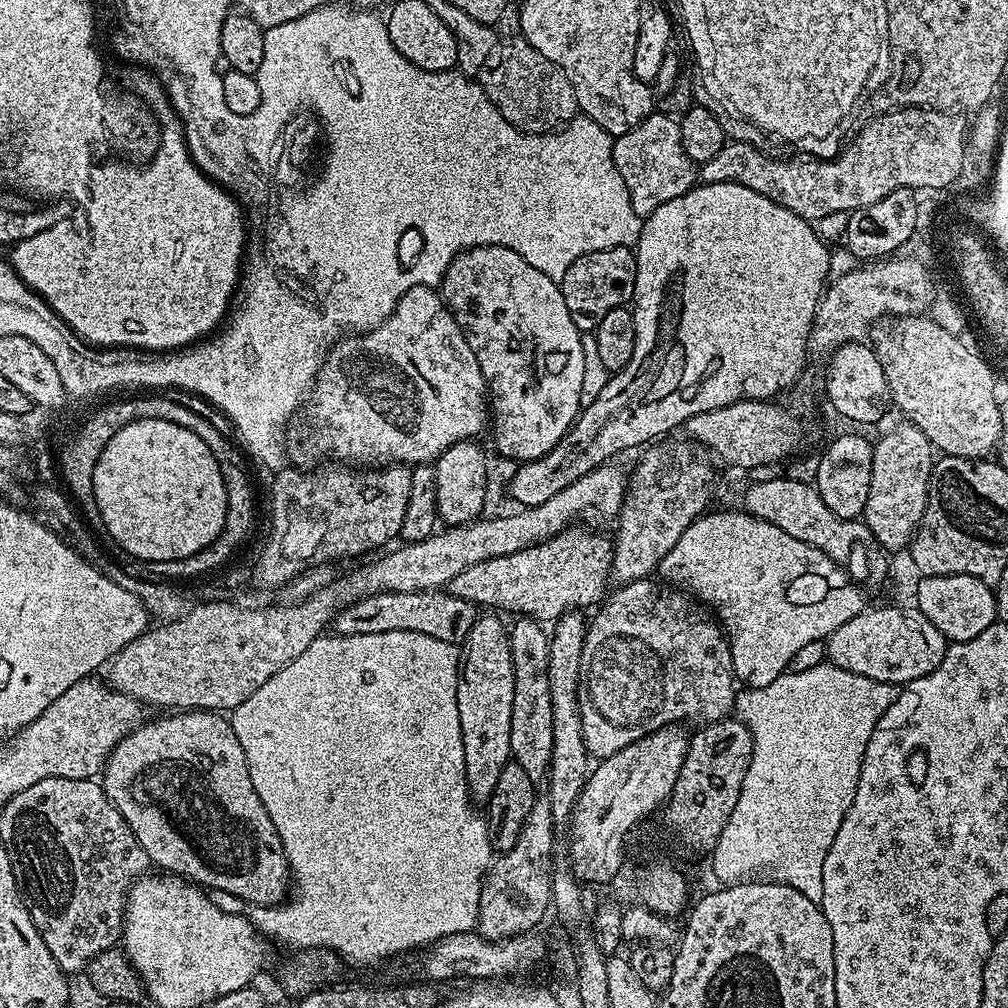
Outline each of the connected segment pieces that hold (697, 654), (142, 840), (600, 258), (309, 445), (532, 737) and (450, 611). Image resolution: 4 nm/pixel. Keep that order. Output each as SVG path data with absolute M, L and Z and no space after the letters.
M652 578L631 580L629 584L617 589L612 597L609 595L595 609L596 617L593 620L591 617L588 624L582 650L582 738L589 753L596 758L614 754L660 728L684 722L680 720L711 722L725 719L733 711L738 691L728 637L724 635L719 623L712 618L707 620L699 612L701 609L685 593L673 590Z
M180 710L175 714L161 716L164 716L161 720L149 719L126 738L119 740L112 753L108 755L108 763L104 765L102 773L104 793L138 838L142 850L146 850L149 861L155 867L157 864L158 867L165 868L163 870L165 873L175 874L197 886L229 892L230 895L245 900L248 906L279 906L285 903L290 892L290 873L288 859L282 850L282 838L278 838L278 830L274 830L274 822L270 822L270 814L266 814L266 806L262 806L262 798L258 798L254 782L250 782L246 754L238 742L238 734L234 734L231 723L215 710Z
M607 248L578 258L558 281L562 298L572 311L574 326L583 333L595 333L598 322L615 308L625 307L636 294L636 253L632 248Z
M419 284L376 328L345 335L332 345L316 382L303 399L300 416L301 412L302 421L289 421L284 433L285 459L296 471L313 471L317 467L316 452L334 459L331 461L354 462L356 466L376 466L379 460L415 466L435 461L458 442L476 440L490 420L490 397L478 358L474 358L452 309L435 287Z
M520 616L510 624L508 641L514 666L514 710L510 713L510 750L512 760L526 770L532 781L540 782L548 775L548 763L552 757L552 699L550 698L550 682L548 667L550 666L550 632L541 621L530 616Z
M447 590L383 592L346 606L336 614L334 628L342 636L361 636L375 632L417 632L430 634L430 638L438 638L453 646L460 646L470 634L477 615L477 605L467 604Z

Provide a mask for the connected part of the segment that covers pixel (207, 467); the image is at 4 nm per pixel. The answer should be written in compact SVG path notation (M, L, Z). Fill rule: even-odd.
M146 418L145 420L131 420L122 430L106 442L106 446L100 452L98 462L94 466L94 478L92 479L92 502L94 512L100 515L106 531L112 535L112 540L124 552L137 556L140 562L145 560L185 560L190 554L198 554L204 548L210 547L218 538L218 534L224 531L226 522L226 482L214 454L210 454L210 446L194 434L194 430L186 430L186 426L178 426L174 422L162 422L158 418Z

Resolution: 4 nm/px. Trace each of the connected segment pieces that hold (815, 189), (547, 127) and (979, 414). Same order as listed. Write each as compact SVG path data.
M906 107L898 108L895 111L887 112L875 119L869 120L851 137L852 144L845 143L840 149L839 156L834 160L818 160L815 158L800 158L804 160L776 160L771 164L768 156L760 148L755 148L752 144L732 144L725 143L722 150L718 150L718 154L714 154L714 158L710 158L710 162L699 165L698 176L703 183L706 184L737 184L738 186L746 186L746 190L754 190L758 194L762 194L766 198L770 198L770 202L774 202L778 206L786 206L786 210L790 210L794 214L798 214L798 218L809 222L819 222L826 218L827 215L836 214L838 211L846 213L858 210L862 206L874 206L874 202L878 202L878 198L886 198L886 194L890 194L899 188L910 188L913 190L921 190L920 188L948 188L960 176L960 171L964 168L964 144L966 148L966 132L959 128L956 124L948 124L948 120L943 111L935 108Z
M513 34L509 40L501 39L494 50L490 50L490 58L486 58L484 68L478 73L478 82L483 86L486 98L490 98L494 106L498 106L498 114L502 114L502 118L506 118L506 122L513 124L520 132L555 132L578 115L576 95L568 76L557 64L550 62L550 58L542 58L542 54L534 50L534 46L530 46L530 42L526 42L519 34Z
M909 314L889 319L881 323L870 336L870 347L876 352L878 362L882 362L882 374L886 374L886 386L892 395L895 411L897 408L898 411L905 412L908 415L905 417L911 424L918 426L922 434L926 434L937 453L967 460L991 457L997 451L1002 430L1001 401L996 400L993 365L983 355L980 357L978 353L971 352L956 337L955 331L920 315Z

